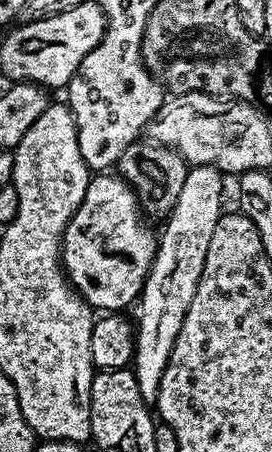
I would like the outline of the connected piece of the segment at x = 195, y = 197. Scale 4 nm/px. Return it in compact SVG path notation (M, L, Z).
M190 166L179 201L175 201L175 209L164 220L165 228L159 231L157 252L135 304L137 319L131 370L139 393L150 405L156 404L159 381L167 369L171 349L175 349L183 317L187 317L187 309L195 297L195 289L199 289L199 277L207 261L207 248L211 245L215 225L223 214L221 179L222 172L215 167Z

